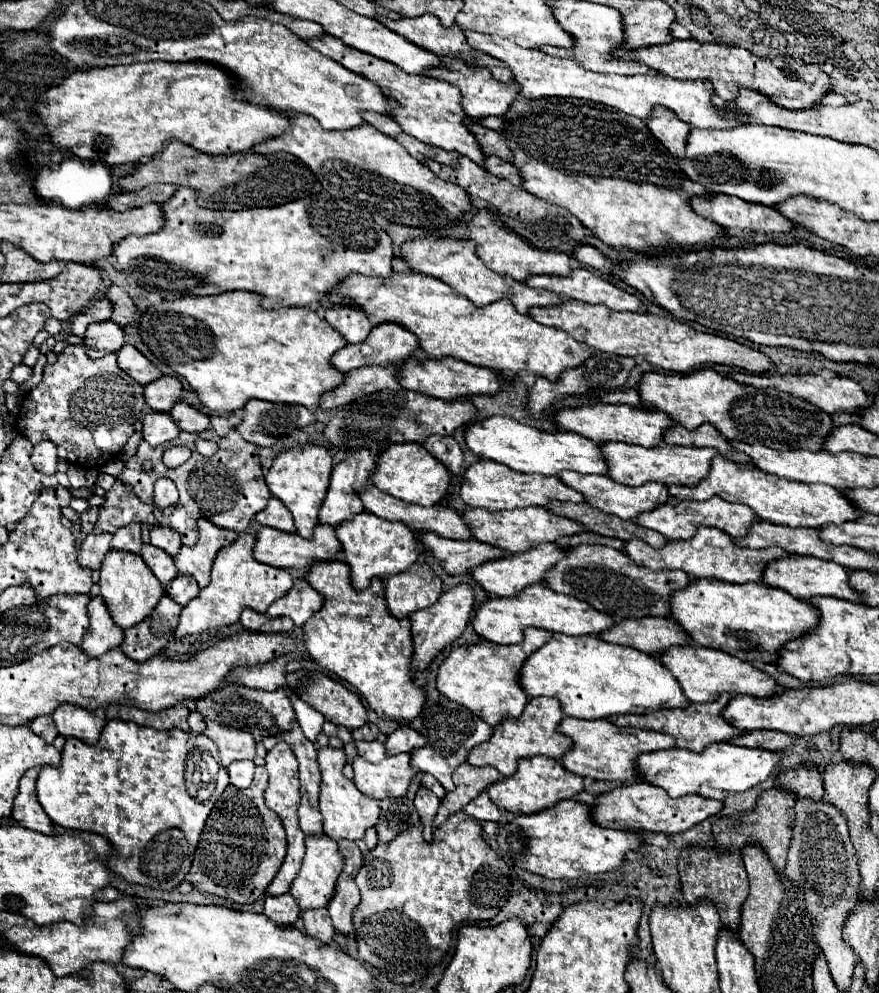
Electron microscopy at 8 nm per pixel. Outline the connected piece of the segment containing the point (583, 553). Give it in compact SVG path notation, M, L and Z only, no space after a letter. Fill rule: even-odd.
M580 545L568 551L568 557L562 559L550 573L546 581L554 591L578 597L598 611L612 615L616 621L624 619L640 619L640 617L670 617L670 597L674 591L686 589L690 585L690 577L684 571L652 571L648 567L636 565L624 551L616 551L600 545Z

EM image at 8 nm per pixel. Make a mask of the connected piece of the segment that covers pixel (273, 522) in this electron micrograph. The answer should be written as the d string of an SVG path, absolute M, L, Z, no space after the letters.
M270 497L268 507L262 509L254 519L256 519L260 525L266 525L266 527L282 529L282 531L288 531L288 533L294 533L294 531L296 531L294 519L292 519L290 511L288 511L288 509L284 507L284 503L280 503L280 499L276 499L276 497Z

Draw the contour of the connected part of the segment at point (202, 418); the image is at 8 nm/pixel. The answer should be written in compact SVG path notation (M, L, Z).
M184 401L176 403L172 407L170 415L172 415L172 419L176 419L178 427L182 431L188 431L188 433L202 433L210 427L210 417L206 413L202 413L200 409L184 403Z

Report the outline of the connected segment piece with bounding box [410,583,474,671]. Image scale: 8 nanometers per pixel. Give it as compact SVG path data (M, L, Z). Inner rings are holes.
M460 583L460 585L454 585L450 591L442 593L440 599L432 607L410 615L412 637L414 637L414 669L416 671L426 669L430 665L430 661L446 645L450 645L454 639L458 639L462 635L466 623L470 621L472 605L474 605L474 589L468 583Z

